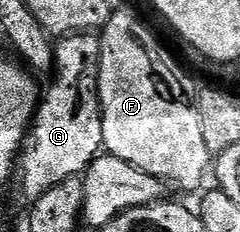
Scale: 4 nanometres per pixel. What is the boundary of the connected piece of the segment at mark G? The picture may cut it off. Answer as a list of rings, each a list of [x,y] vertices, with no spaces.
[[[95,34],[64,36],[55,44],[51,85],[42,93],[35,121],[17,161],[19,192],[33,202],[57,182],[82,177],[96,156],[104,151],[103,114],[99,111],[99,63],[101,40]]]

